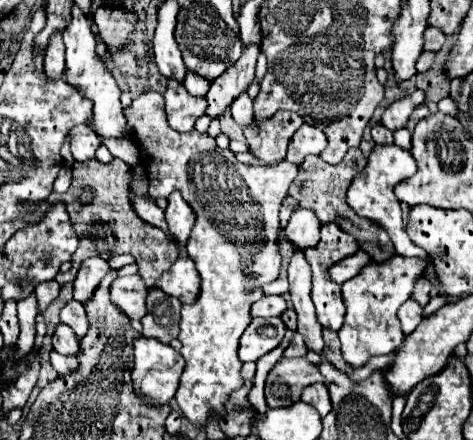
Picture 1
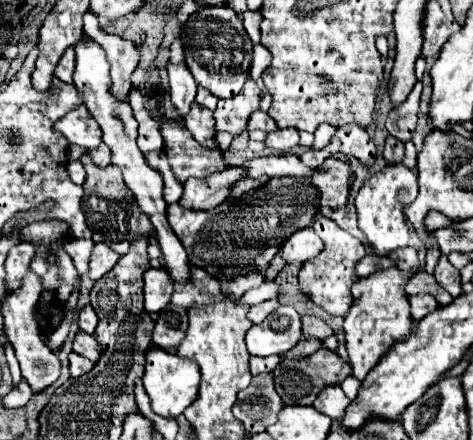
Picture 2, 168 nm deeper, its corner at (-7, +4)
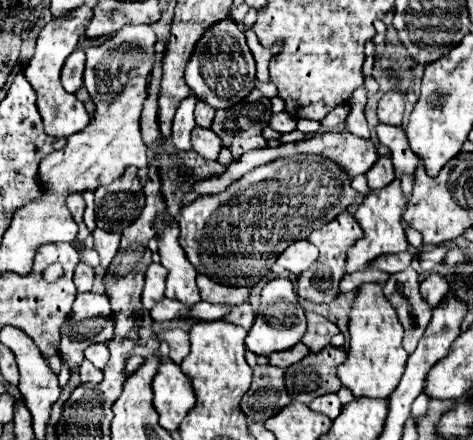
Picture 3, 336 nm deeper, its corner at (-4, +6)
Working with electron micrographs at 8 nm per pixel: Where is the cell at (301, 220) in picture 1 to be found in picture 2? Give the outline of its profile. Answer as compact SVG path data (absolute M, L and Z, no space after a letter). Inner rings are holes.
M313 226L293 232L283 244L283 258L287 264L301 266L303 262L315 258L323 250L323 240L315 234Z

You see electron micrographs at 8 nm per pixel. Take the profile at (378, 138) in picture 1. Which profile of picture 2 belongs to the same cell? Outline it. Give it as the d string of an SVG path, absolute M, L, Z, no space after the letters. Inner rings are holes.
M387 136L383 156L387 162L401 162L403 160L403 144L395 136Z

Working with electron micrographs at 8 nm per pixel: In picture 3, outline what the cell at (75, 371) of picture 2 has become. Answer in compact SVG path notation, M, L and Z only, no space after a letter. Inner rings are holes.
M84 360L82 366L80 366L80 378L82 378L82 382L94 382L94 384L98 384L102 380L102 372L98 368L94 368L94 364L90 364L88 360Z

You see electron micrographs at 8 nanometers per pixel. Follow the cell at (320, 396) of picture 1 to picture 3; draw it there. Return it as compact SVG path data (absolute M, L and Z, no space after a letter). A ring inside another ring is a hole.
M324 394L324 396L316 398L316 400L312 400L310 410L326 414L330 420L334 420L342 412L342 404L340 404L340 400L338 400L336 394Z

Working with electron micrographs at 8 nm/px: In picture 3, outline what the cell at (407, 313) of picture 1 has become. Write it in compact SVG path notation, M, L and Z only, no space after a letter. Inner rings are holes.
M436 272L428 274L422 280L422 284L420 284L420 294L424 296L424 300L432 308L436 308L442 302L442 298L444 298L446 292L448 292L448 280L442 274L436 274Z

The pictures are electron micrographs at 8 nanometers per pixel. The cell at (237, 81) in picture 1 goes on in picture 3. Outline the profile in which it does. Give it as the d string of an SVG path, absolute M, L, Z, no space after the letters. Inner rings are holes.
M252 90L236 110L216 110L212 130L238 160L248 150L268 146L262 130L266 128L270 114L270 100L262 96L260 90Z

